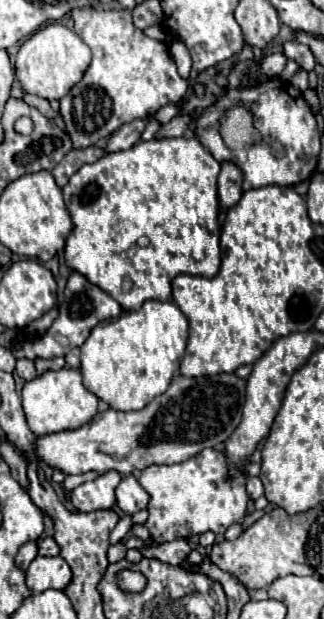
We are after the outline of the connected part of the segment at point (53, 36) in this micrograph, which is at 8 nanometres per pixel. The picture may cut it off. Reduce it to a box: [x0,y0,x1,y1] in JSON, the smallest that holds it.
[16,22,92,100]

